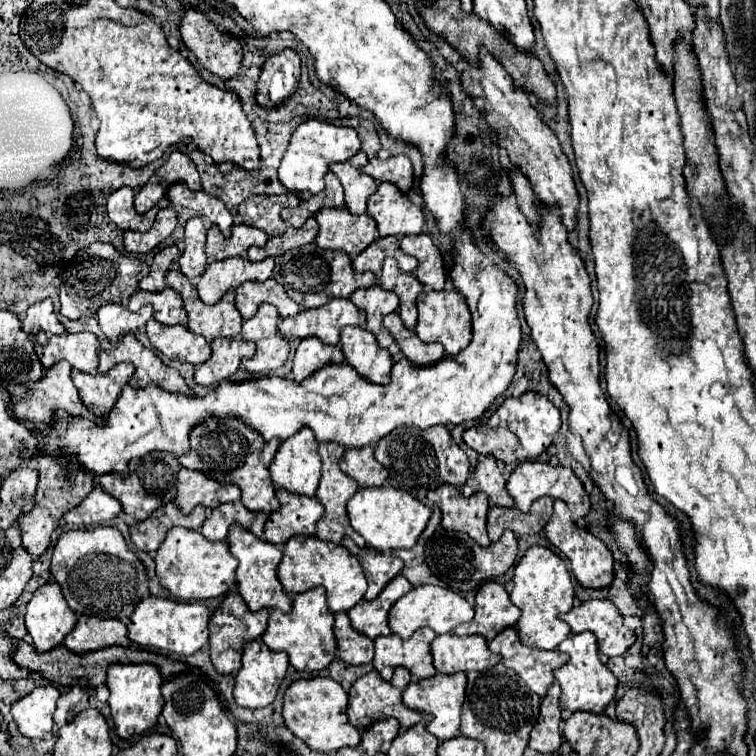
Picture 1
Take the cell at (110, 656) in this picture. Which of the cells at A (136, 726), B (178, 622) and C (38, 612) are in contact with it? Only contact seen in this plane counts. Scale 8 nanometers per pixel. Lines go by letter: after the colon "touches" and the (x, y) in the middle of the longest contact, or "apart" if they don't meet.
A: touches (134, 662)
B: touches (140, 646)
C: touches (45, 651)

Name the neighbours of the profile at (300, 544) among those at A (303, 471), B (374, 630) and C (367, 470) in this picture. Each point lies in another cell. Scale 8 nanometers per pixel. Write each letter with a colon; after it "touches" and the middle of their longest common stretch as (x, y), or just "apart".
A: apart
B: touches (354, 604)
C: apart

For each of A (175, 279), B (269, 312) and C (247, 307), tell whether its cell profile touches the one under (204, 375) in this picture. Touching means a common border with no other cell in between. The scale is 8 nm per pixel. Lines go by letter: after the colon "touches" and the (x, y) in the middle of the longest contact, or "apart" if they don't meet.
A: touches (224, 337)
B: touches (254, 352)
C: apart

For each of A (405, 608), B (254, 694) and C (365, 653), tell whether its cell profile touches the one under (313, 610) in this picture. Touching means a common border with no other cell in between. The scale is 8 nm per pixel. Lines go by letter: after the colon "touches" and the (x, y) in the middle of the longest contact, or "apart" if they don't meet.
A: apart
B: touches (276, 650)
C: touches (334, 634)

